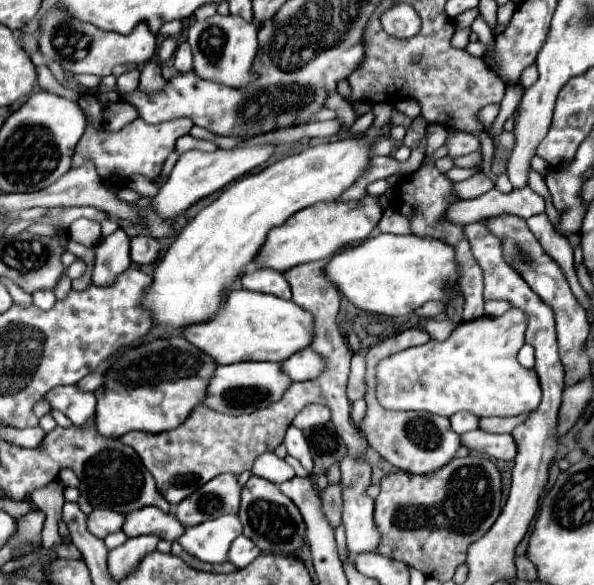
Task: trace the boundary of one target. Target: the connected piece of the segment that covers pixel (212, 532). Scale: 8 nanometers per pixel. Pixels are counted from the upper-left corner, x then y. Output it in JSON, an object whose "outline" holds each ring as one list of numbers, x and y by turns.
{"outline":[[224,514,214,520,206,520,198,526,186,528,178,538,184,550,202,562,226,562,230,544,242,534,242,524,236,514]]}

